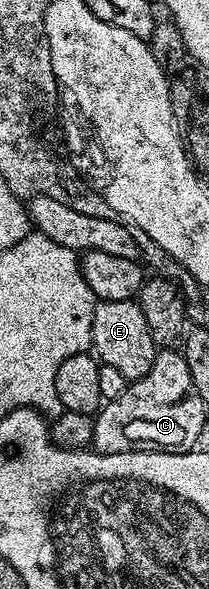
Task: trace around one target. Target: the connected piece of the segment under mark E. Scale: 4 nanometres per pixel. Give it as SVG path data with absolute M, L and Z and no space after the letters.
M135 300L96 301L91 345L94 357L102 364L117 368L128 382L136 382L141 376L145 376L145 372L153 368L157 353L153 336L149 336L149 324L145 324L145 312L141 312L139 303Z

